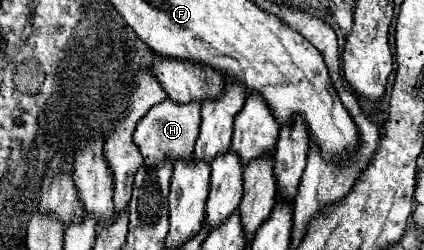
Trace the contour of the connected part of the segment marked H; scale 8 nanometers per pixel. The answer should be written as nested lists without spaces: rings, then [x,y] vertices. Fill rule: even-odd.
[[[162,100],[152,106],[148,114],[138,122],[134,132],[134,142],[144,156],[146,166],[158,166],[168,154],[172,160],[190,158],[194,152],[194,142],[200,130],[200,104],[174,104],[174,100]]]

